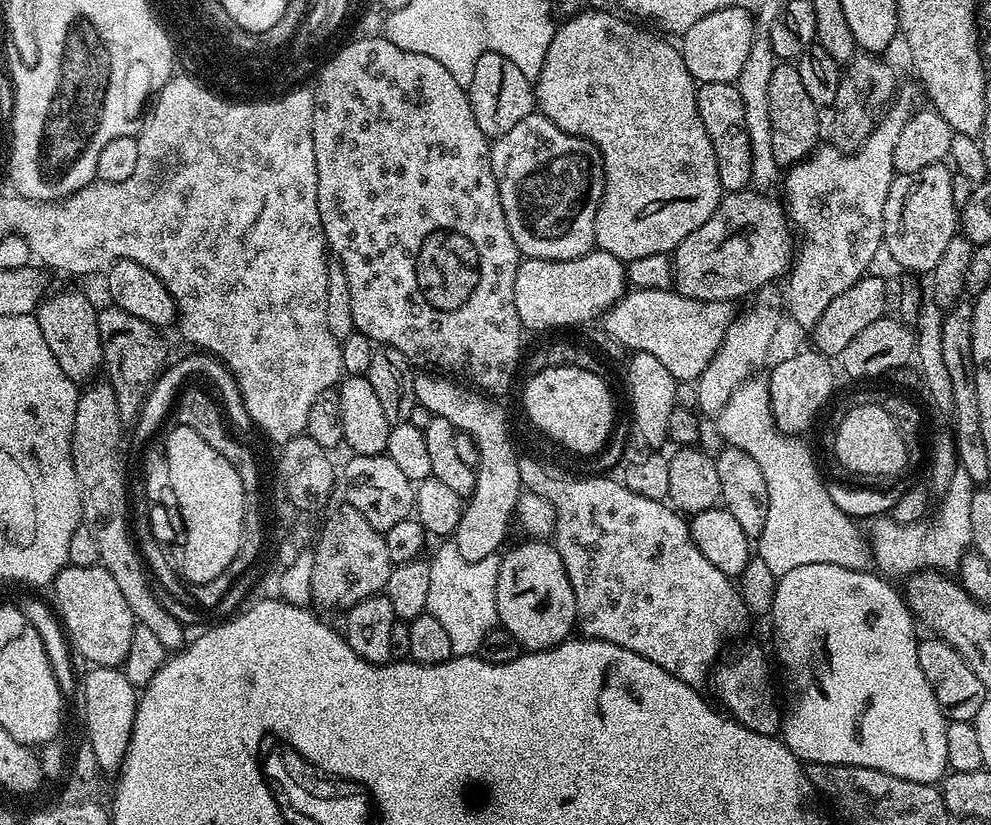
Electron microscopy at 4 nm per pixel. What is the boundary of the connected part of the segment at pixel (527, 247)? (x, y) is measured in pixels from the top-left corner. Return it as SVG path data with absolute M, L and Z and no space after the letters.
M539 114L522 118L522 122L518 122L518 126L506 130L506 134L495 137L491 141L490 147L492 149L492 173L498 182L502 210L506 214L506 226L510 226L510 234L514 238L516 249L525 257L533 260L569 260L570 258L578 258L579 256L586 255L587 252L593 251L596 243L594 218L596 217L596 211L604 193L604 163L600 157L600 151L594 147L590 147L588 141L582 139L580 136L566 134L558 126L554 126L554 122L550 122L550 118Z

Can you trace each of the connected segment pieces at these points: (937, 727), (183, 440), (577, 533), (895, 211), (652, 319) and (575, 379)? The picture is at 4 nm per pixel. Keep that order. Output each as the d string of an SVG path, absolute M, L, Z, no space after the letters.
M833 564L798 566L777 579L770 621L772 620L772 628L776 631L776 648L780 651L780 660L784 663L793 686L796 687L796 693L792 696L792 713L789 716L787 713L782 720L782 739L786 747L801 762L866 766L874 770L882 770L886 774L894 774L898 778L906 778L923 784L936 784L948 768L948 755L946 754L948 724L946 719L944 720L945 713L934 698L934 690L930 690L930 682L926 682L926 674L922 674L922 666L918 666L918 650L916 649L918 635L916 636L917 625L914 623L914 617L905 597L901 593L899 596L887 582L889 583L883 575L875 571L855 572Z
M177 423L175 427L164 440L162 459L172 463L172 484L176 484L176 496L180 496L180 504L184 507L184 520L188 520L188 569L182 576L193 586L210 582L218 574L222 574L237 553L245 509L244 491L242 478L238 478L238 470L234 470L234 466L226 462L226 458L222 458L222 454L218 454L218 450L214 450L210 442L206 442L206 438L201 438L185 424Z
M521 455L517 459L516 465L518 466L521 485L527 491L546 498L546 501L550 502L550 505L556 511L554 546L562 558L562 566L566 566L570 586L574 586L576 622L579 635L589 640L605 640L614 646L622 646L622 650L630 650L642 658L654 662L654 666L662 666L662 670L674 674L674 678L678 678L687 684L700 686L703 680L705 683L717 663L718 657L716 655L723 650L724 643L731 635L734 636L737 632L743 630L746 609L744 601L740 598L737 585L733 583L729 576L722 574L722 570L718 570L718 566L714 566L714 562L710 562L710 558L706 558L702 554L702 550L698 550L698 546L692 537L689 521L667 503L642 498L642 494L634 494L634 490L630 490L619 479L607 480L606 477L608 476L604 474L591 474L592 476L586 477L585 480L555 480L554 477L548 476L547 470L532 456Z
M942 163L926 166L926 170L918 170L911 178L893 179L884 207L883 247L888 248L901 269L931 273L932 268L938 266L938 258L942 258L942 250L950 246L950 238L957 235L958 206L954 202L953 175L953 169L947 163Z
M632 290L617 304L608 309L602 317L604 328L620 344L625 344L632 352L654 354L666 370L677 382L681 380L696 380L706 370L707 364L714 358L715 352L722 346L727 328L734 319L733 305L727 300L695 300L689 296L681 296L675 290Z
M544 366L524 388L524 412L544 436L556 444L591 457L607 445L612 435L612 396L604 385L603 375L581 368Z

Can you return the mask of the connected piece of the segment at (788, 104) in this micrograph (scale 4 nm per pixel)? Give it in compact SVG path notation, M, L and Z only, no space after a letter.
M780 62L773 70L769 88L769 112L771 145L778 164L791 166L807 160L821 143L821 113L816 104L810 102L810 94L806 94L806 86L802 83L802 74L798 74L795 63Z

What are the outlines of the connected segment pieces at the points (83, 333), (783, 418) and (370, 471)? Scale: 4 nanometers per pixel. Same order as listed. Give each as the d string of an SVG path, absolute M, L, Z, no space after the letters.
M51 296L41 300L34 313L42 338L46 338L46 346L50 346L50 354L54 354L54 362L58 362L66 378L91 381L91 376L101 371L104 362L102 342L98 338L97 305L92 305L84 296Z
M815 350L796 352L785 360L780 360L766 376L768 403L772 416L781 429L788 434L800 434L812 424L812 419L824 408L824 403L832 396L832 368L829 357Z
M387 454L353 455L351 459L344 468L343 499L350 506L354 506L354 510L358 510L358 514L362 514L362 518L366 518L370 526L374 526L374 530L388 532L390 526L395 526L397 522L409 519L413 515L416 507L414 482L406 478L406 474L402 474L396 463L390 462Z

